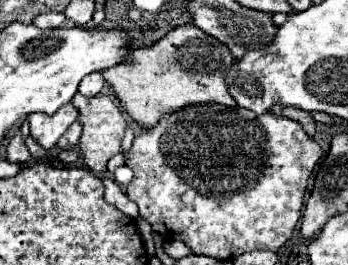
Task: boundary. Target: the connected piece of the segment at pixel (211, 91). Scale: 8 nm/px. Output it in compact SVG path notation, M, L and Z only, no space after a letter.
M187 24L173 28L165 38L149 48L127 52L129 64L115 64L101 70L105 82L113 88L117 100L127 114L141 126L153 128L165 114L195 104L223 104L235 108L237 102L229 94L225 74L235 64L233 54L217 38Z

